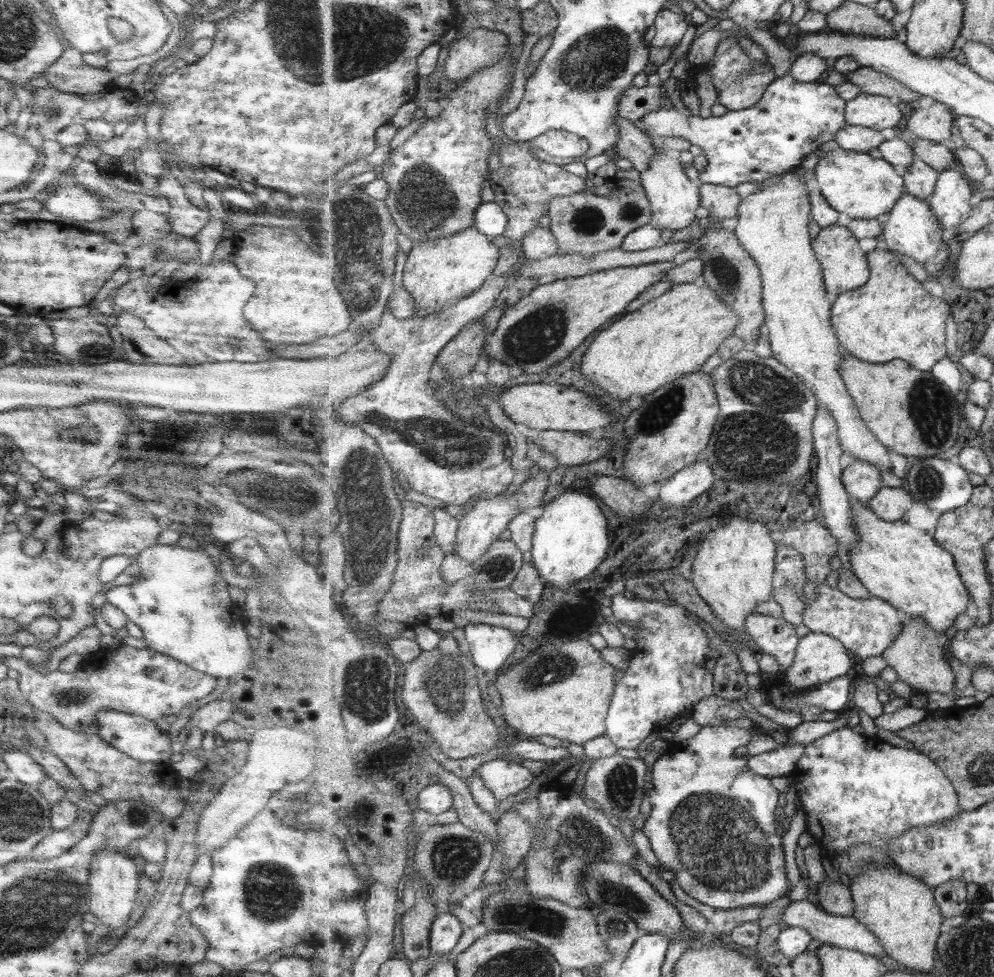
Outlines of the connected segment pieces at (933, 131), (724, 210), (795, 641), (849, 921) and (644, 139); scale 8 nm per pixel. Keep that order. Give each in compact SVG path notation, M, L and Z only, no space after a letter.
M934 101L928 108L918 108L906 122L900 138L911 144L918 138L943 142L951 138L951 130L956 126L956 115L946 104Z
M700 184L702 207L709 210L709 216L718 222L735 218L739 214L742 196L729 186Z
M759 613L750 614L746 620L746 631L749 636L752 636L753 642L759 646L759 654L774 654L783 668L790 667L793 664L800 638L795 632L795 625L784 616L774 618Z
M803 899L797 902L791 902L787 908L781 912L781 920L790 926L795 926L807 930L813 935L815 941L822 944L835 945L841 949L857 950L863 954L869 954L875 957L883 957L886 955L883 944L879 942L879 938L872 933L865 924L861 924L854 916L835 916L819 908L818 904L813 904L809 900Z
M617 117L619 140L614 144L614 150L620 158L627 158L633 167L642 173L650 169L652 156L659 150L651 143L651 137L643 130L635 127L632 120Z

